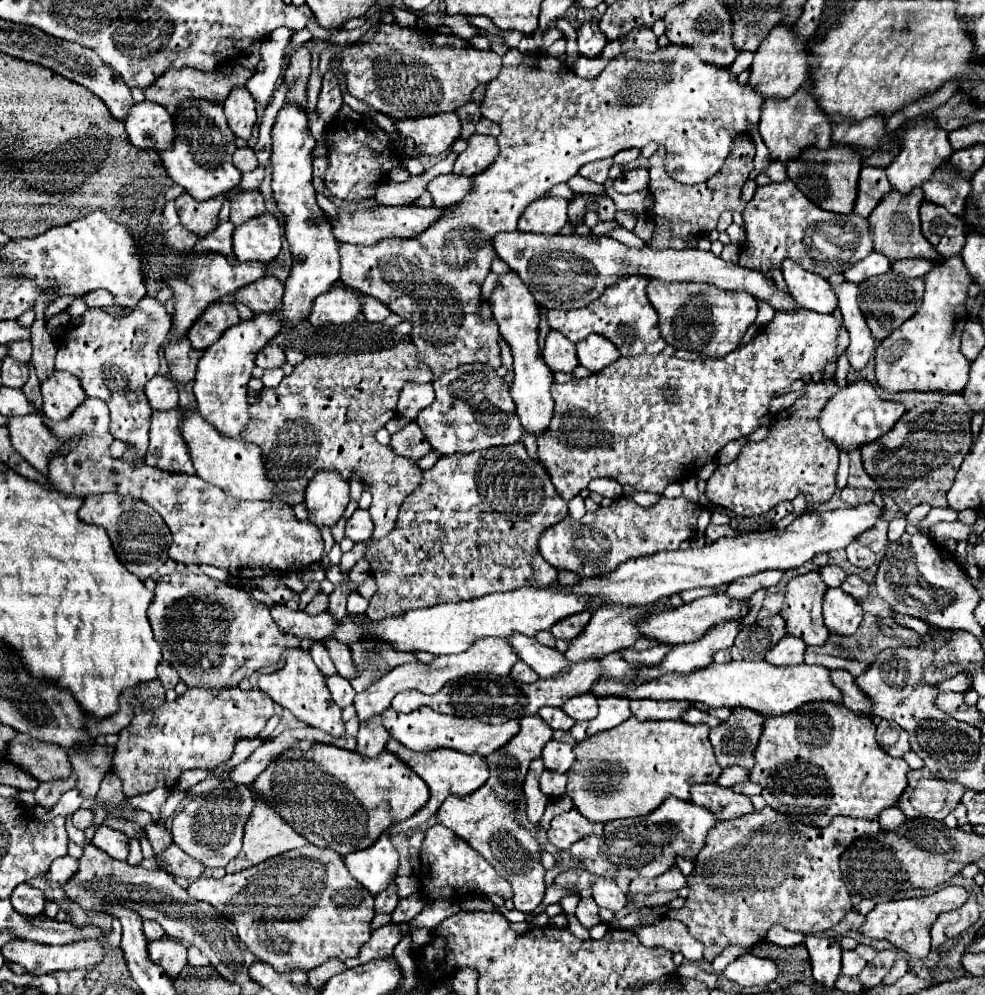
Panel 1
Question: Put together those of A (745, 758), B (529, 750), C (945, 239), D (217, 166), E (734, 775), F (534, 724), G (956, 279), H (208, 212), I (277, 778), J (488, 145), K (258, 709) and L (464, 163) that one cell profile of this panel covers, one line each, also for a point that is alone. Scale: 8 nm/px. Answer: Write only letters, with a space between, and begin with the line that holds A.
A
B F
C
D
E
G
H
I
J L
K

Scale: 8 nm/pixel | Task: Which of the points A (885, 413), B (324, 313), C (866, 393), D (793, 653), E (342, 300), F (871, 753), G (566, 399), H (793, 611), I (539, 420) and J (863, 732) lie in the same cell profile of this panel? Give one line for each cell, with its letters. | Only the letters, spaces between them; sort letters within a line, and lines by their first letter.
A C
B E
D
F J
G
H
I

